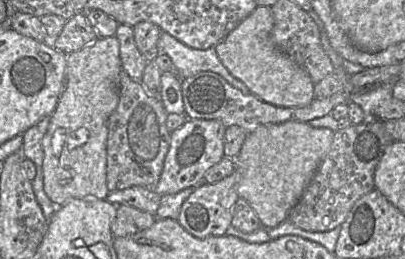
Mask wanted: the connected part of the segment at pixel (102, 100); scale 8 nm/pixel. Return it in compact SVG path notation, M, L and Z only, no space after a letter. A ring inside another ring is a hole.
M116 35L107 38L98 37L92 43L67 56L68 83L51 115L49 126L42 140L44 190L55 204L64 204L70 199L85 196L106 199L109 194L107 186L108 120L120 100L121 70L120 44ZM59 129L64 130L66 143L61 155L57 157L52 152L51 140L54 133Z

